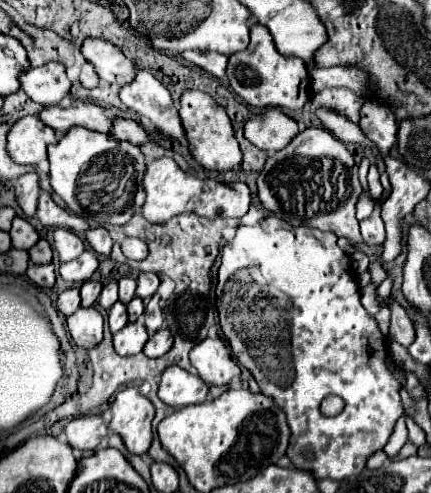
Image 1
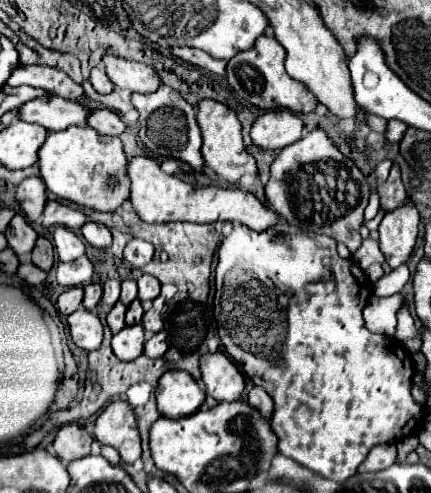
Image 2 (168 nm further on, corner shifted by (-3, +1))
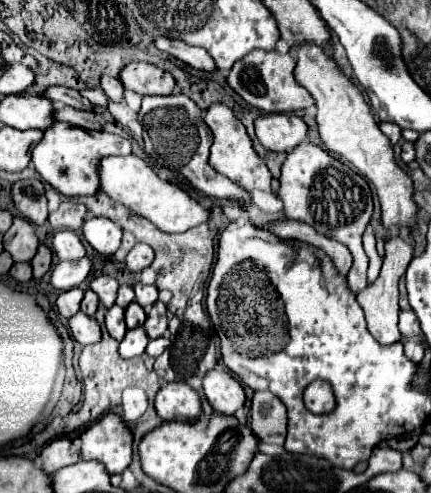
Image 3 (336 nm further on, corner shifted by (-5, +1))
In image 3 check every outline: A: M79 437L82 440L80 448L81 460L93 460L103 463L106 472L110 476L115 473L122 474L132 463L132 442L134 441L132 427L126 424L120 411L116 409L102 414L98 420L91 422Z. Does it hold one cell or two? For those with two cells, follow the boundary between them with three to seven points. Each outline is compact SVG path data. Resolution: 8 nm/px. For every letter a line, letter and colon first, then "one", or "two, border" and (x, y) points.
A: one

